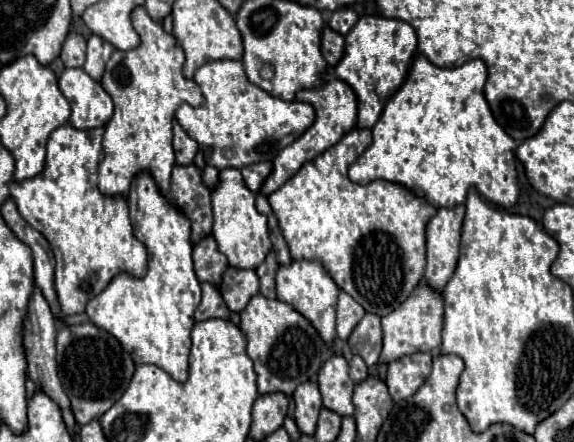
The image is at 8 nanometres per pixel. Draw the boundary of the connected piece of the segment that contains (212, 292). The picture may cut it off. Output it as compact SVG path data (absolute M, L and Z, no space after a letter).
M201 283L201 287L203 287L203 299L195 311L195 319L197 321L205 321L209 317L229 319L229 309L227 309L219 289L213 283Z

